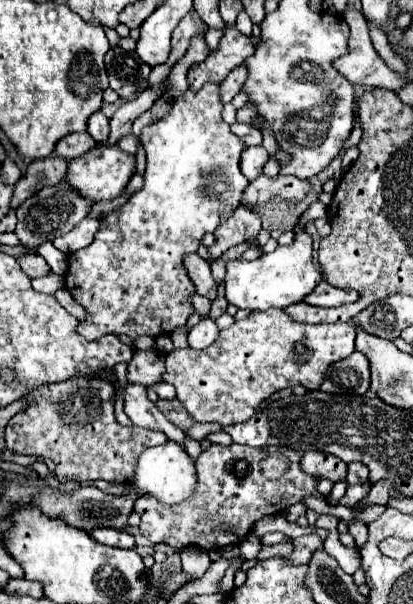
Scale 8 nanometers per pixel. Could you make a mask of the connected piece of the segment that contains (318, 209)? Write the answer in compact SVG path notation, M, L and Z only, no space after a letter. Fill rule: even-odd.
M317 201L310 205L309 209L307 209L303 214L303 217L299 219L299 227L305 227L305 223L309 220L313 220L315 217L323 218L327 217L327 206L325 206L322 202Z

